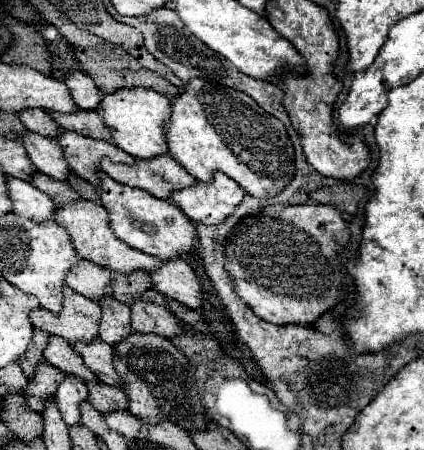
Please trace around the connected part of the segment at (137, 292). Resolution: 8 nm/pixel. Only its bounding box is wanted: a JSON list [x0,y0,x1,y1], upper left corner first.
[111,270,161,306]

